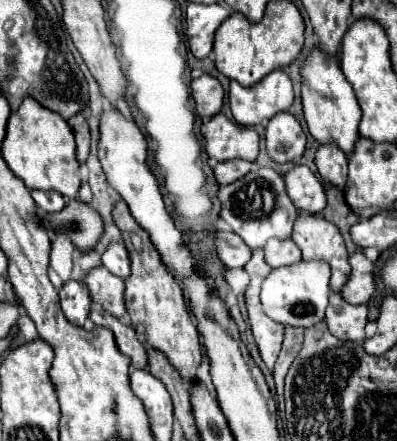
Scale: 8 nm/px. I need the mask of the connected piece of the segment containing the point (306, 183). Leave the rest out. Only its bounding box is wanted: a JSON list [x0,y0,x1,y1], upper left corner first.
[284,165,326,215]

